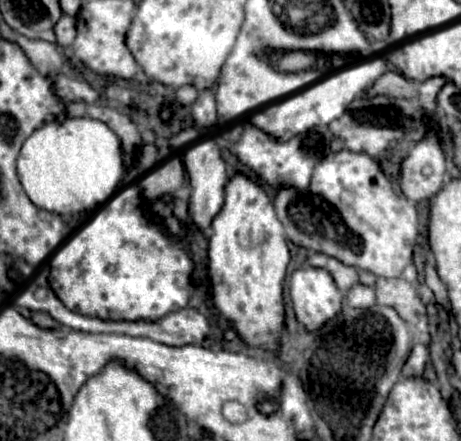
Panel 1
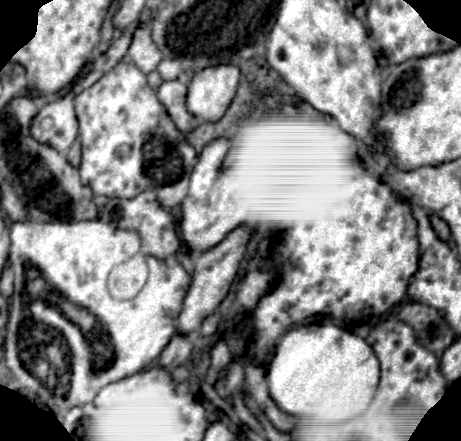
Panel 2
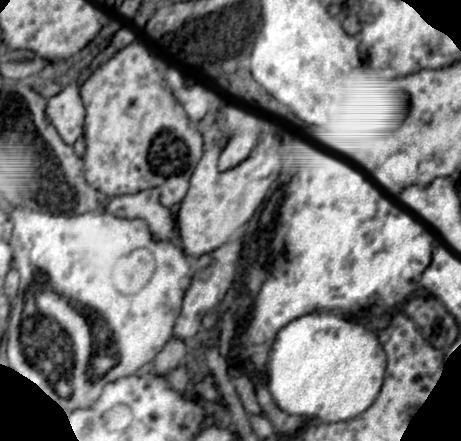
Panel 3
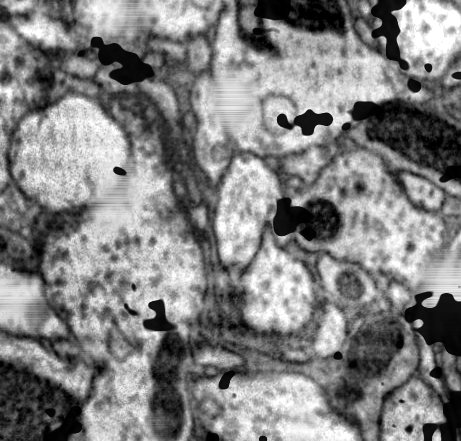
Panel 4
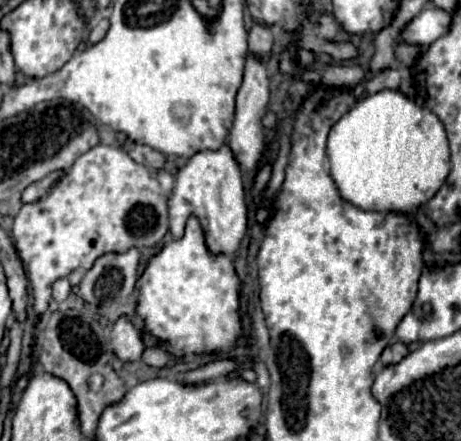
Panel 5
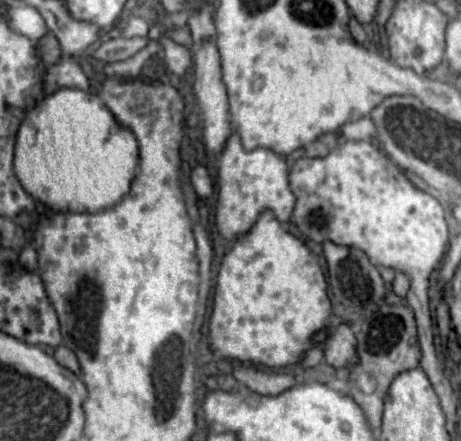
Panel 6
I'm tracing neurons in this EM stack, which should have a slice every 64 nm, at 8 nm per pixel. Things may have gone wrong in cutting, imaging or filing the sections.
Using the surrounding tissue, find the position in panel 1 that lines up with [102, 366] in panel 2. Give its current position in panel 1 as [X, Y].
[253, 38]

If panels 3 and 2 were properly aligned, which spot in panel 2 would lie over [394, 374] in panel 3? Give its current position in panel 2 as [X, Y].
[389, 381]

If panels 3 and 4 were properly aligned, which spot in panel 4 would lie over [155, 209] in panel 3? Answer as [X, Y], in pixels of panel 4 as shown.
[297, 174]

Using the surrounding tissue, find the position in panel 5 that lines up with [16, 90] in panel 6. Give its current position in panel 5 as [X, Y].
[444, 90]

